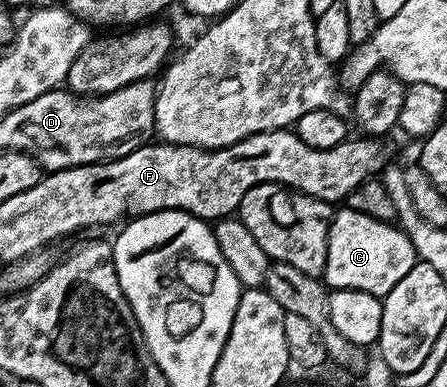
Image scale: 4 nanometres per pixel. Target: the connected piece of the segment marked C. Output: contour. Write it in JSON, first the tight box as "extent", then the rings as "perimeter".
{"extent":[323,207,418,299],"perimeter":[[[341,207],[334,212],[329,224],[323,281],[330,290],[367,291],[383,299],[391,287],[395,287],[395,283],[399,283],[399,279],[403,279],[403,275],[417,265],[418,260],[411,239],[396,224]]]}

